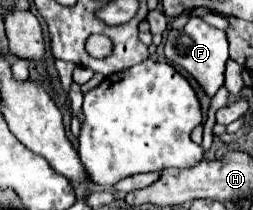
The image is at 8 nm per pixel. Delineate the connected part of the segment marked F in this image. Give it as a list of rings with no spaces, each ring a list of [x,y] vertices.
[[[189,18],[189,22],[181,30],[169,30],[167,40],[165,40],[165,56],[167,60],[183,66],[199,84],[201,88],[209,94],[215,96],[215,92],[223,86],[223,72],[225,72],[225,62],[229,60],[227,52],[227,34],[223,30],[217,30],[203,22],[201,18]]]

